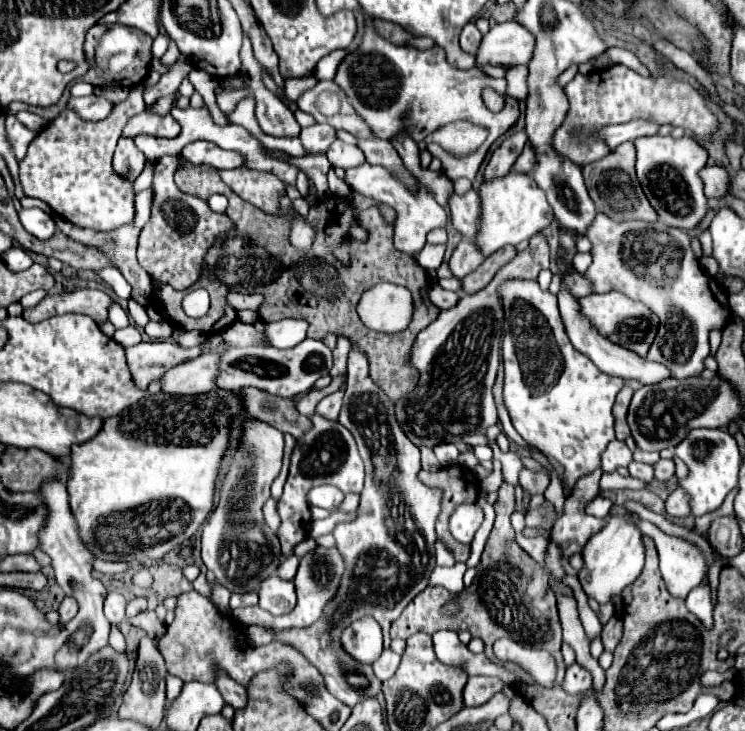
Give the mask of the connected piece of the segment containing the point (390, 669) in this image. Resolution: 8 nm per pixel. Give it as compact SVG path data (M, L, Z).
M383 650L379 660L373 664L373 670L381 678L381 682L385 682L385 680L389 680L397 672L399 662L401 662L399 654L395 654L393 650Z

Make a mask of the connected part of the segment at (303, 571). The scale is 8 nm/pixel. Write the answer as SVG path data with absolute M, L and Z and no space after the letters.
M317 546L315 550L307 552L303 558L301 558L301 564L299 564L299 570L297 570L297 576L293 578L293 584L295 584L295 590L297 590L297 606L285 614L285 616L277 616L273 618L271 614L265 614L259 606L247 606L247 608L239 608L239 610L233 610L233 616L245 624L245 626L265 626L265 628L273 628L273 630L289 630L289 628L307 628L311 624L315 624L321 614L323 614L323 608L335 598L337 590L339 590L339 584L341 584L341 576L345 572L345 560L341 558L341 552L333 546L333 548L323 548L323 546Z

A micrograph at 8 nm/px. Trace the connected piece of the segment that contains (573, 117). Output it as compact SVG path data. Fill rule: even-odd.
M615 64L607 70L593 70L589 74L577 74L567 86L565 94L569 100L569 112L563 120L563 124L555 130L551 148L571 162L577 162L577 166L585 166L589 162L595 162L603 158L609 150L605 150L605 142L587 142L585 146L569 146L569 126L605 126L605 124L621 124L631 120L649 120L659 126L671 124L681 126L687 134L695 136L703 144L713 138L713 134L719 128L719 122L715 114L707 108L705 98L687 82L681 82L673 76L659 78L657 74L653 78L641 78L637 72L629 70L623 64Z

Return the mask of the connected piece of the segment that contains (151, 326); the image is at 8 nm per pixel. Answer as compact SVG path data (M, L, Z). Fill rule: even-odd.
M151 320L151 322L145 326L145 332L147 332L147 336L153 338L153 340L167 340L167 338L171 338L173 328L171 328L169 322L153 322L153 320Z

